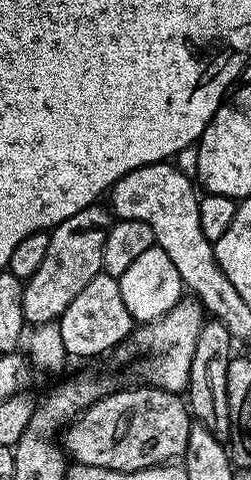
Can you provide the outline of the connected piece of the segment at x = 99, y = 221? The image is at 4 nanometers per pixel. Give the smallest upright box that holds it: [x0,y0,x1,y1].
[22,202,112,325]

